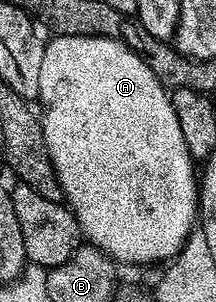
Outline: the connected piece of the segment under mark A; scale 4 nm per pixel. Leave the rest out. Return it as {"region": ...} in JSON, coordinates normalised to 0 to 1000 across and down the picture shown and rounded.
{"region":[[[245,116],[204,152],[194,179],[194,245],[176,245],[185,311],[176,344],[204,354],[194,368],[194,421],[204,467],[241,526],[250,563],[269,576],[269,603],[296,632],[310,685],[333,692],[352,732],[370,742],[375,772],[403,805],[431,821],[514,848],[523,864],[574,874],[722,874],[736,861],[792,864],[833,844],[833,818],[870,798],[870,778],[917,742],[926,695],[926,613],[917,606],[917,556],[898,540],[880,497],[861,483],[861,457],[843,457],[843,417],[824,404],[815,358],[796,344],[782,295],[713,245],[681,195],[588,159],[556,129],[486,119],[269,119]]]}

